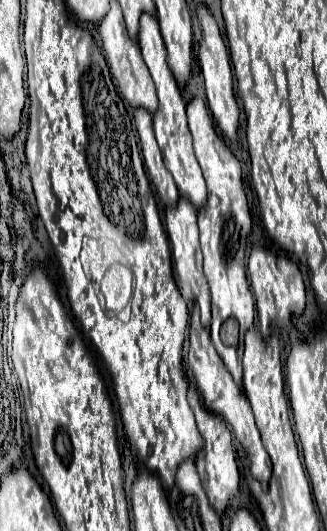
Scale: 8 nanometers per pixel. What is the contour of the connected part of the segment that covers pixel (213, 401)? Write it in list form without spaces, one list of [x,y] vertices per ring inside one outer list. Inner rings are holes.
[[[194,305],[192,309],[192,319],[190,319],[190,349],[188,349],[188,361],[190,361],[190,369],[194,373],[196,379],[196,387],[204,399],[206,409],[210,409],[216,415],[222,415],[224,421],[232,427],[234,437],[242,443],[242,447],[248,453],[248,463],[250,463],[250,471],[252,475],[262,483],[262,487],[268,487],[268,481],[272,477],[272,463],[270,457],[260,441],[260,433],[252,415],[252,407],[248,405],[248,399],[244,395],[242,389],[238,389],[238,385],[234,383],[230,371],[224,367],[224,361],[220,359],[220,355],[216,353],[214,345],[212,345],[212,337],[210,337],[210,329],[202,327],[200,323],[200,309]]]

